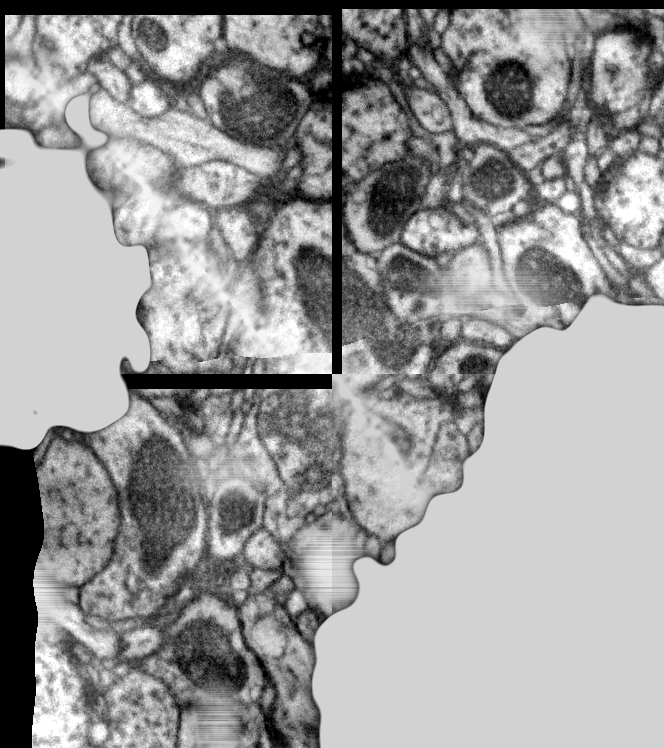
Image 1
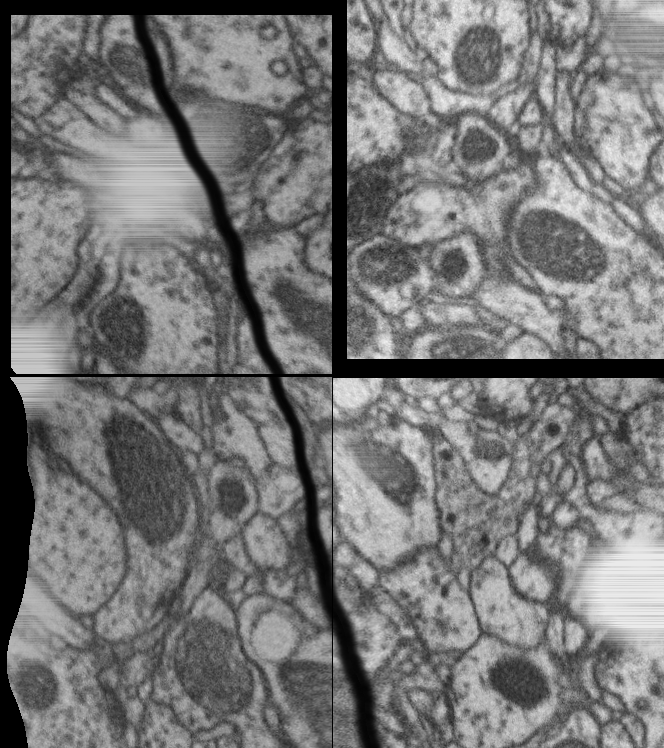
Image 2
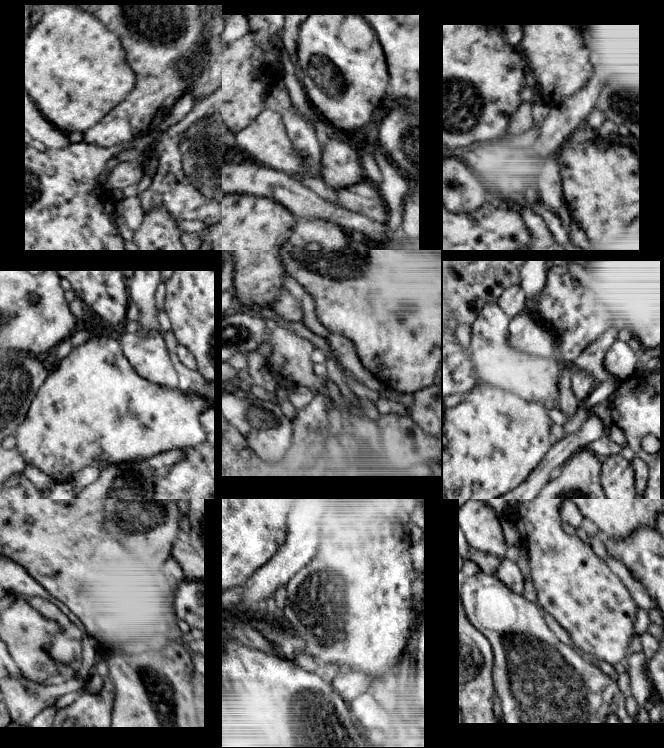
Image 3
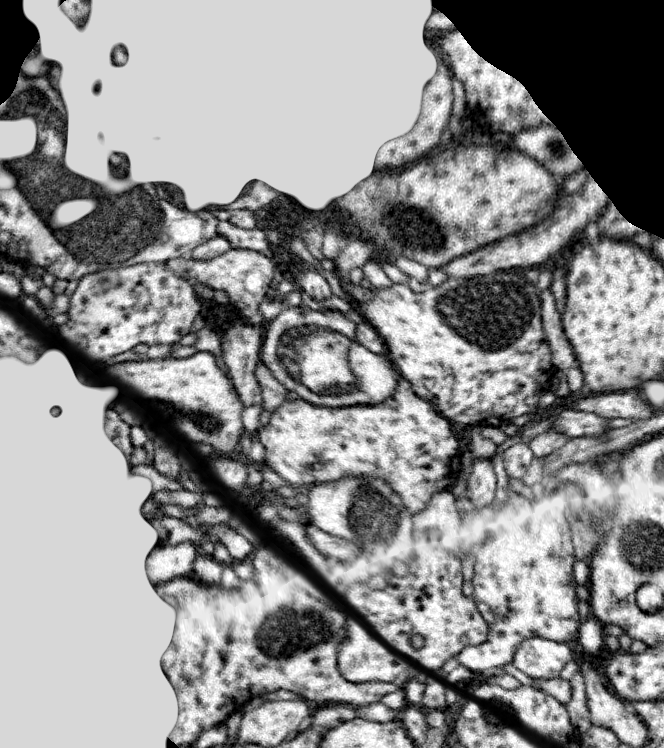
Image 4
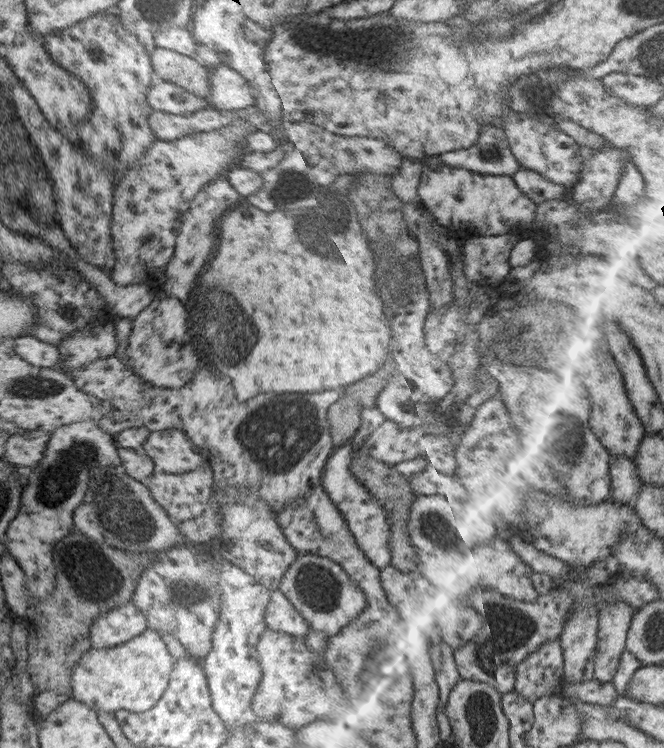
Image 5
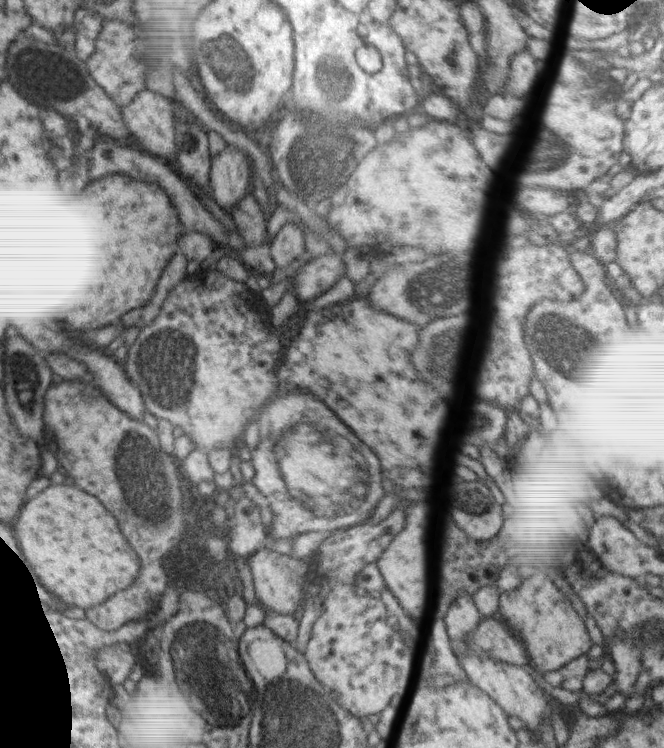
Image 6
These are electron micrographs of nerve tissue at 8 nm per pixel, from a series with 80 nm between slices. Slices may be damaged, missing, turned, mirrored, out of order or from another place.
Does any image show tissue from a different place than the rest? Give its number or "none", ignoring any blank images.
5

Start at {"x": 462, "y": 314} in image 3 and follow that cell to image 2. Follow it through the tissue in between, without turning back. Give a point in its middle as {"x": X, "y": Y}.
{"x": 475, "y": 526}

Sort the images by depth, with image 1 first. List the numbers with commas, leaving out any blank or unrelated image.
1, 2, 3, 6, 4

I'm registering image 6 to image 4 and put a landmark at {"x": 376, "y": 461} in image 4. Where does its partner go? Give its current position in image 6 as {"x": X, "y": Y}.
{"x": 384, "y": 390}

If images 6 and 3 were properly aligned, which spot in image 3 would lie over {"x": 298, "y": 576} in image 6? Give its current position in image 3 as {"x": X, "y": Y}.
{"x": 505, "y": 522}

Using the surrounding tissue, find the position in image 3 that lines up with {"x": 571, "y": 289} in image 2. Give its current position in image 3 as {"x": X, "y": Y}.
{"x": 324, "y": 279}

